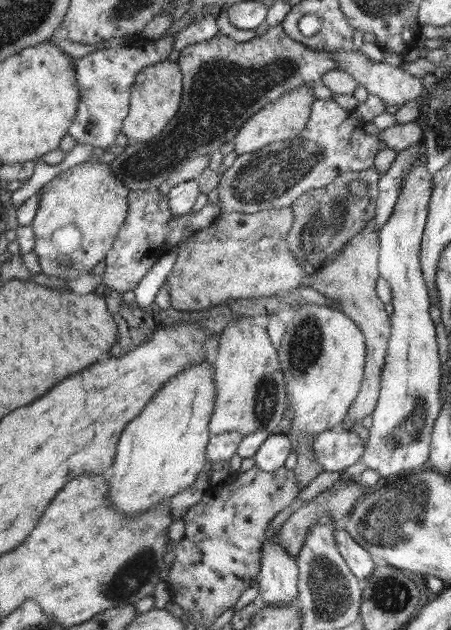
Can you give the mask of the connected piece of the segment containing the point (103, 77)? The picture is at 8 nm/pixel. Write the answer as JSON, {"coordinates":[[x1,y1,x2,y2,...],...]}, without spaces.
{"coordinates":[[174,35,145,42,142,46,117,45,99,49,81,58,74,58,73,72,79,87,79,102,76,118,68,134,78,143,91,147,116,148,116,138,130,107,130,92,137,74,147,66,163,62,174,49]]}

